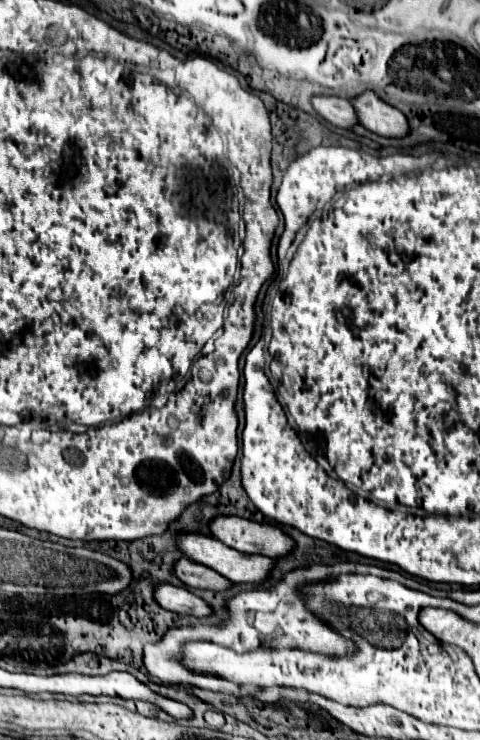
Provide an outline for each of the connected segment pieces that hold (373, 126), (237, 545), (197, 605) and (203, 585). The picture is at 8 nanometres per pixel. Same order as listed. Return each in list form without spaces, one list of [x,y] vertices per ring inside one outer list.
[[[364,91],[350,99],[358,123],[382,137],[402,137],[408,133],[406,117],[392,105],[384,103],[374,91]]]
[[[216,515],[208,521],[208,527],[218,541],[242,553],[280,557],[294,549],[292,539],[288,539],[278,527],[262,525],[250,519]]]
[[[156,583],[154,599],[166,611],[174,611],[180,615],[194,615],[194,617],[210,615],[210,607],[184,587],[174,587],[170,583]]]
[[[186,557],[174,561],[174,575],[188,587],[192,589],[212,589],[212,591],[224,591],[228,589],[232,583],[222,577],[220,573],[216,573],[210,567],[204,567],[200,563],[194,563]]]

